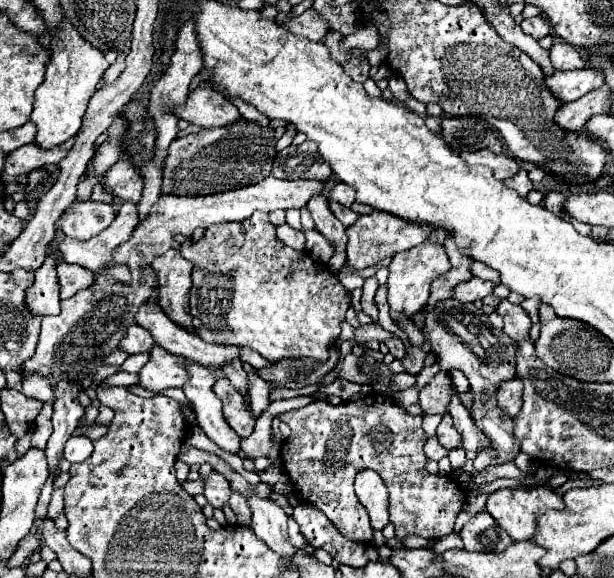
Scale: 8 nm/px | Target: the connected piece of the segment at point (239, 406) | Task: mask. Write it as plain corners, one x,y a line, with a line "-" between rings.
216,378
212,390
224,404
224,416
228,418
228,424
236,430
238,436
248,436
254,430
256,416
250,412
248,400
236,392
232,382
228,378

